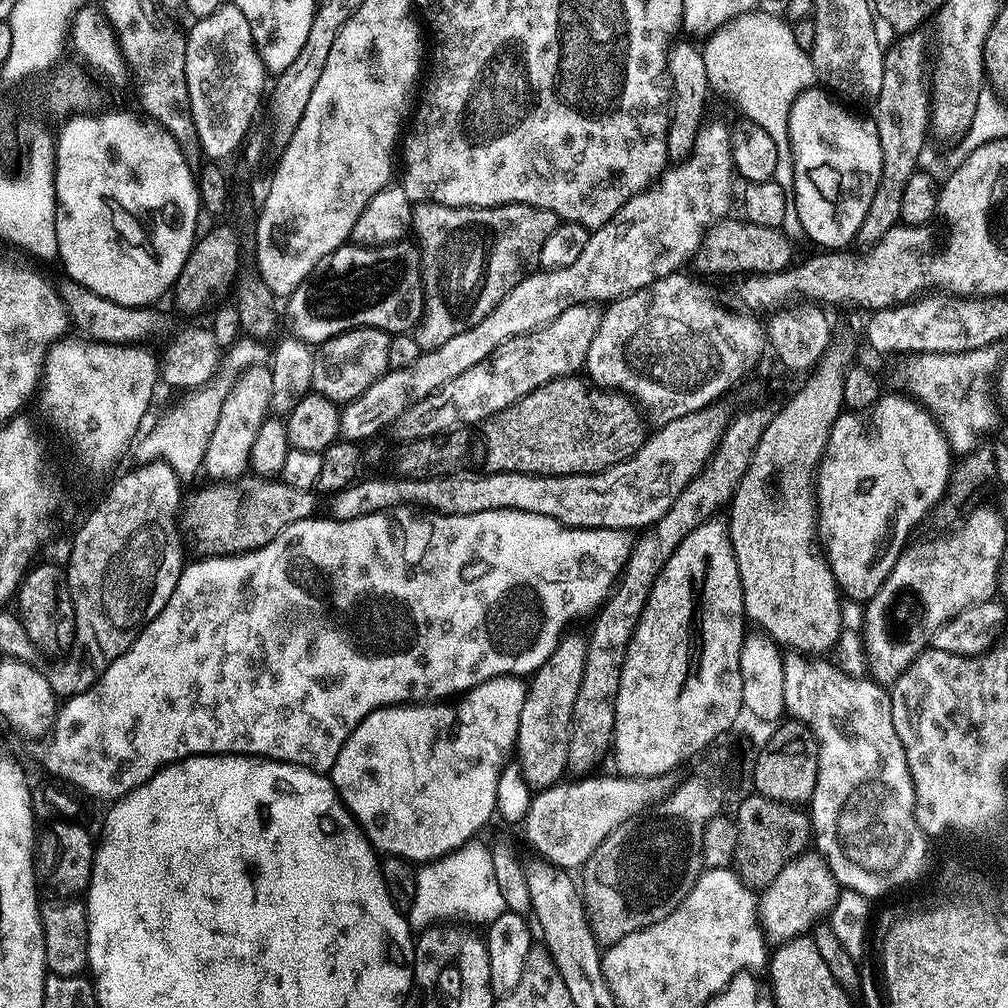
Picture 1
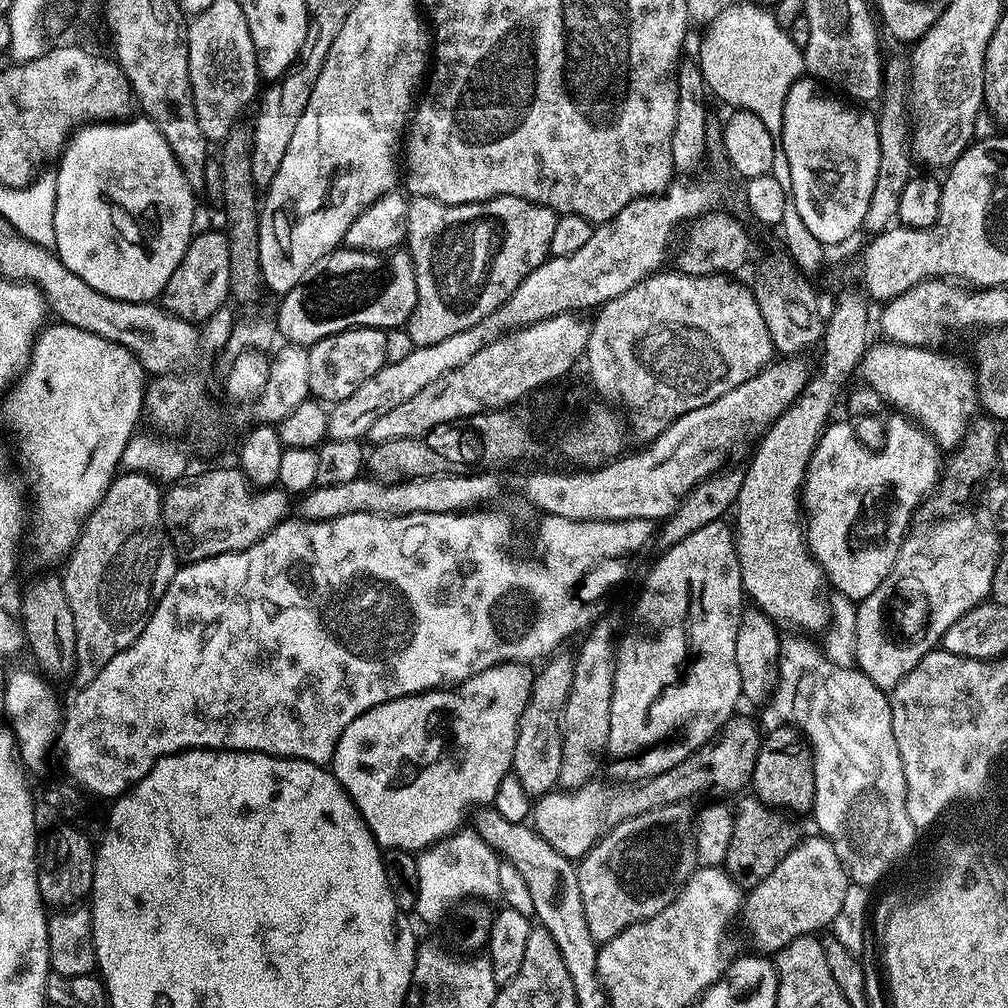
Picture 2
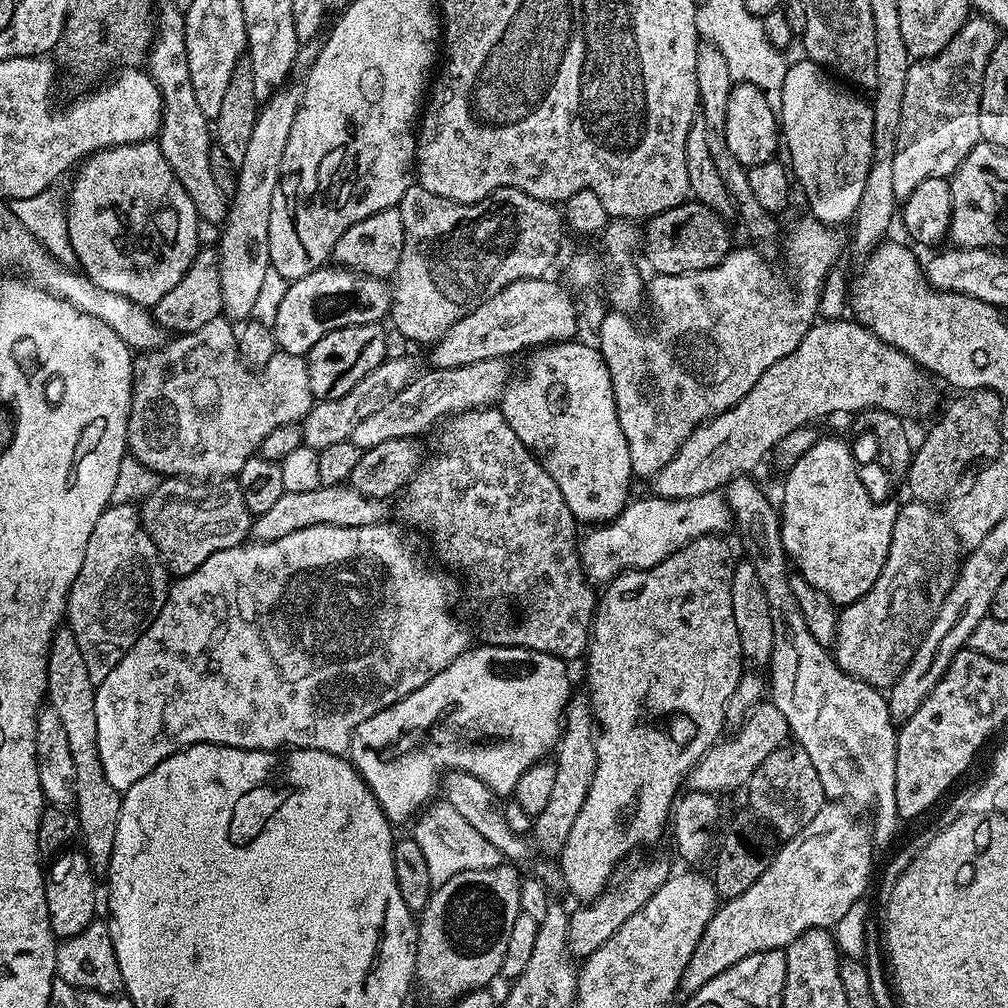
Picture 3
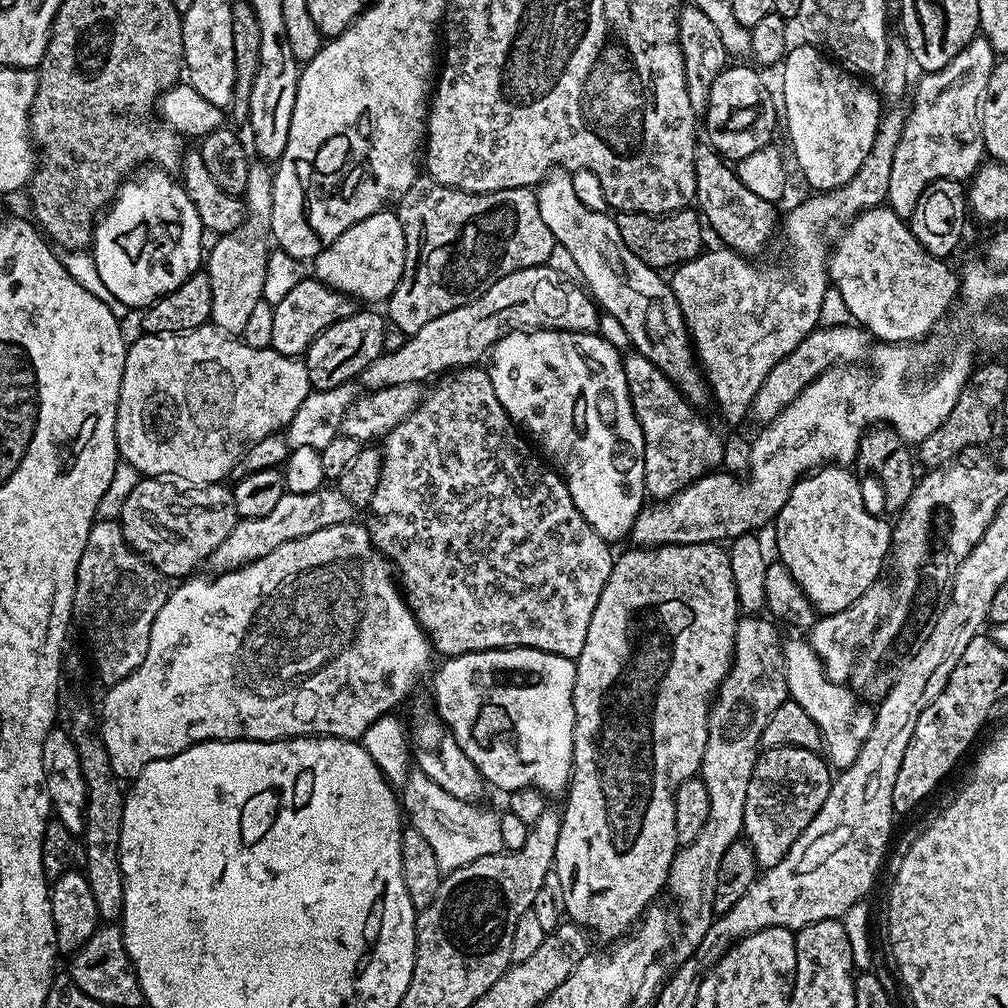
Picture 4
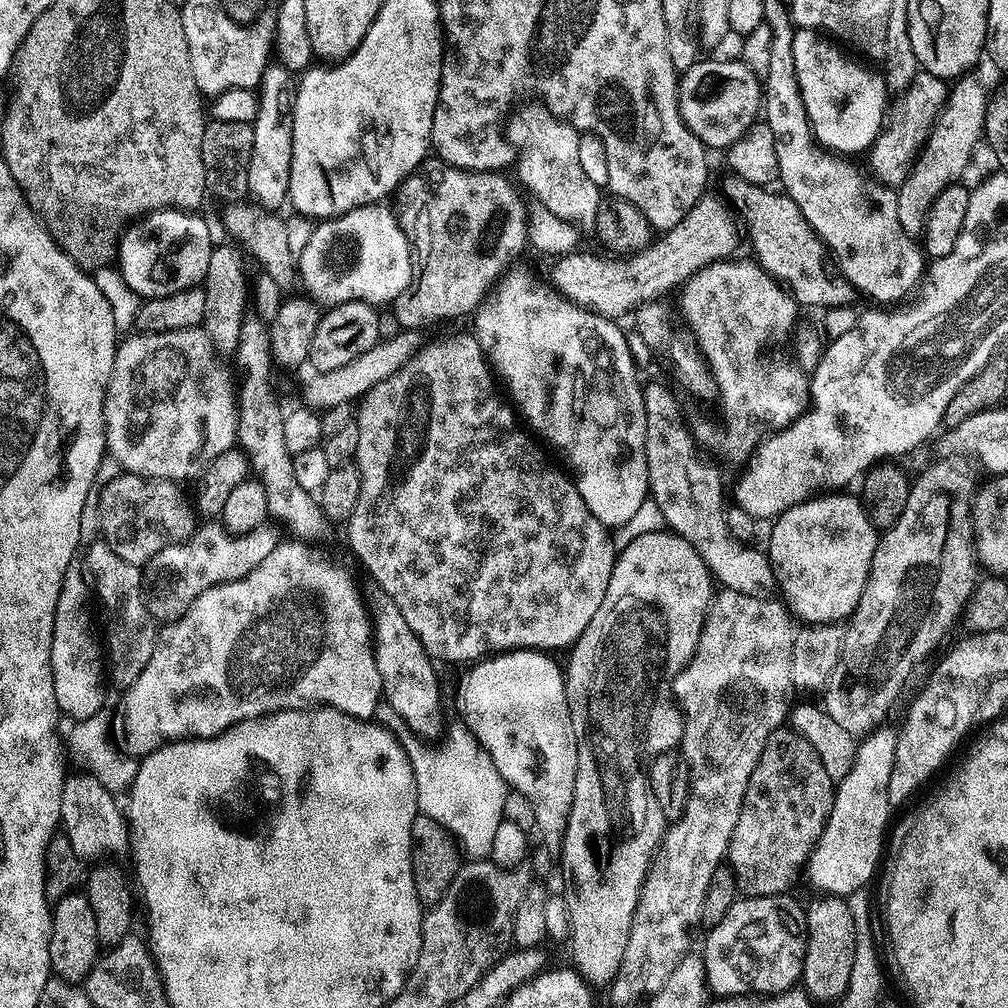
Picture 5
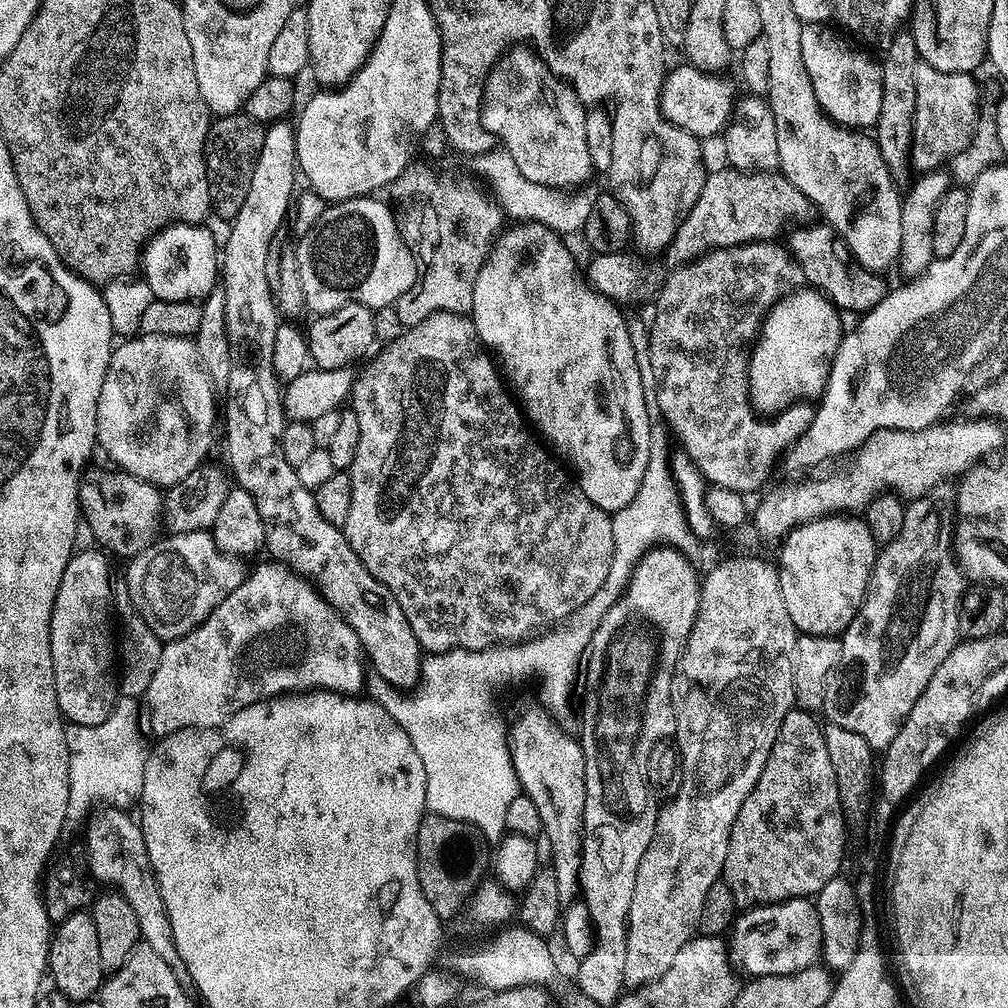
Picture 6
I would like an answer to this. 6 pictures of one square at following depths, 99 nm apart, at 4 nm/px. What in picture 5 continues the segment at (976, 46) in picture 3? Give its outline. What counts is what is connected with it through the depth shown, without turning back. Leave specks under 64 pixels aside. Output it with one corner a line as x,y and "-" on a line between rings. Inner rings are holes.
965,74
951,85
947,99
932,123
932,131
916,159
912,161
907,178
895,189
898,198
898,222
902,222
902,230
906,230
913,238
923,233
926,214
930,214
934,198
938,198
942,190
961,179
960,175
967,170
968,163
976,152
976,143
981,143
990,96
987,91
984,93
983,86
974,77
975,75

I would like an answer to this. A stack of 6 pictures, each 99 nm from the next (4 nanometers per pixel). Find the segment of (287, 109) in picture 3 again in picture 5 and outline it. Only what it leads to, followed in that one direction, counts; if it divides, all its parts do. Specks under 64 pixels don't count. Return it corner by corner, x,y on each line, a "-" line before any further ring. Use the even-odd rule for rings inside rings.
217,243
213,247
210,266
206,266
202,285
206,294
206,314
202,327
208,331
209,338
222,354
235,353
242,324
250,312
250,275
244,265
246,256
239,247
228,244

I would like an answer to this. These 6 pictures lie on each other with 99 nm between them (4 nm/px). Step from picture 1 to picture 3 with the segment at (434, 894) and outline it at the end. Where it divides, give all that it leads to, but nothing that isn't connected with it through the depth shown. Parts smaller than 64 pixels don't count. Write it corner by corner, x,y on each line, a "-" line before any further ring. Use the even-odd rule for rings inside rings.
446,802
436,803
429,803
423,809
422,815
415,821
414,832
414,839
418,846
422,846
422,854
426,857
433,885
445,884
454,878
454,874
462,874
466,870
486,870
502,862
500,851
486,842
486,838
482,838
482,834
478,834
478,830
474,830
474,826
470,826
470,822
466,822
466,818
454,810
454,806

